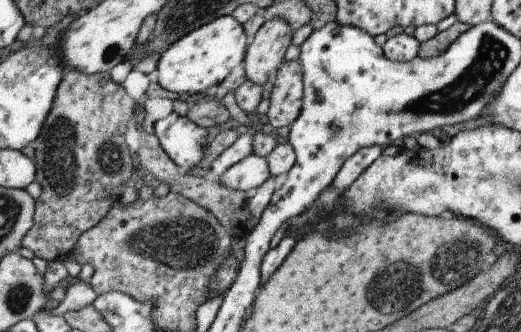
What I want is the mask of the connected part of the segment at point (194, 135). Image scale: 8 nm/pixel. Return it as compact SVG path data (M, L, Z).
M174 112L152 126L164 153L181 171L193 168L201 160L206 137L204 128Z

